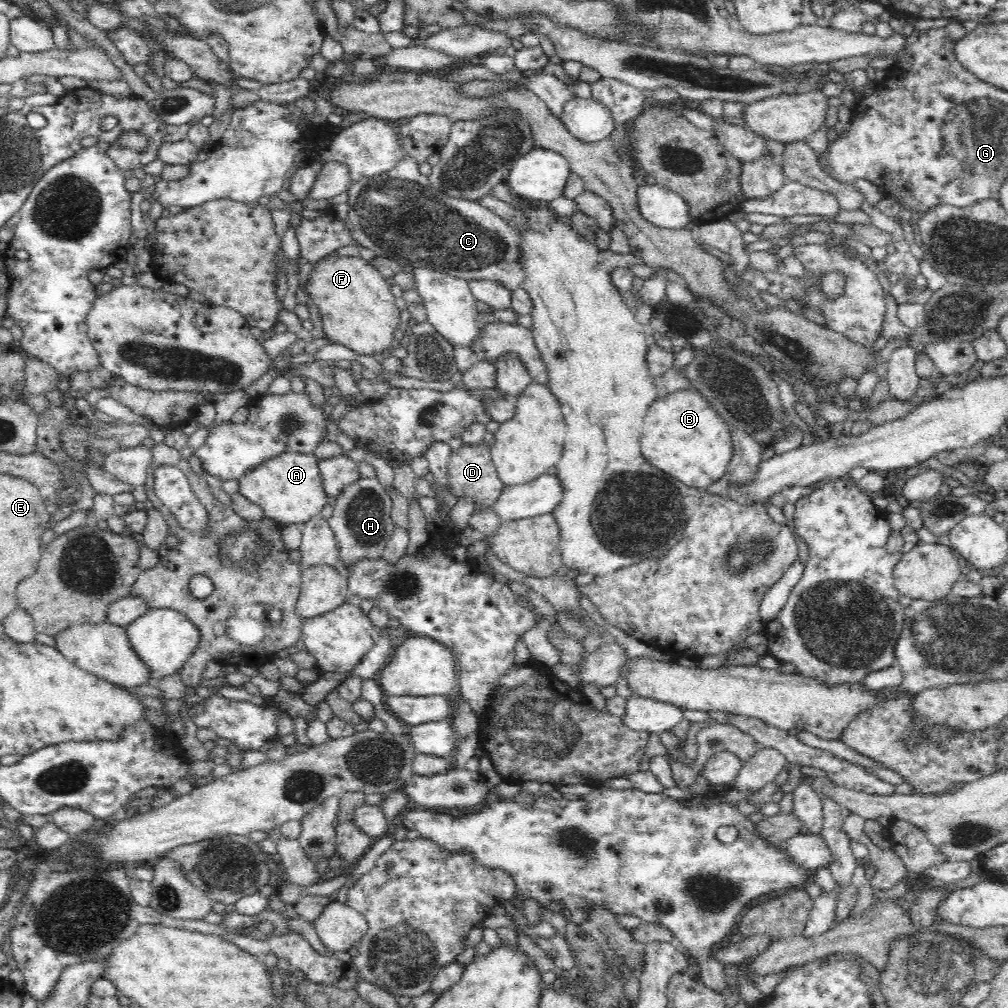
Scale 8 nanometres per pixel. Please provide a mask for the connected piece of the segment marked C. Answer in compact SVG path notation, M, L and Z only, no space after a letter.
M405 156L392 170L349 184L347 192L350 196L350 220L354 226L353 238L362 248L374 251L376 257L394 260L402 267L429 267L468 282L488 280L499 283L509 291L522 287L529 274L521 268L524 241L519 232L478 201L436 195L429 177L422 175L418 168L418 161Z

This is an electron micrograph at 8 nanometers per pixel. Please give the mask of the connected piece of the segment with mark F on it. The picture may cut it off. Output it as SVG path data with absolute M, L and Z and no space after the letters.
M332 256L313 264L306 292L320 311L325 337L358 355L382 354L394 339L400 324L400 309L394 303L386 278L369 262L358 257Z

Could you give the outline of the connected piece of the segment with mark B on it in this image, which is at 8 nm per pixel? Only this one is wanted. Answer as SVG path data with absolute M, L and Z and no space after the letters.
M678 389L656 399L647 410L639 440L642 455L691 488L702 490L718 482L733 457L730 426L700 390Z

